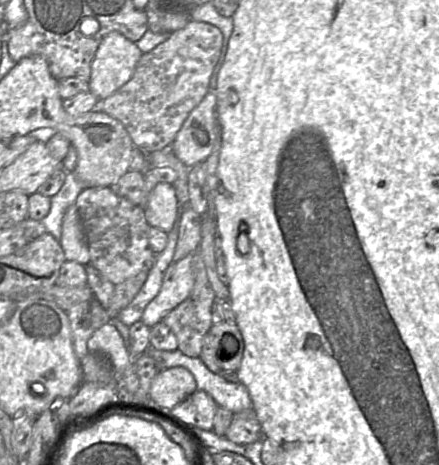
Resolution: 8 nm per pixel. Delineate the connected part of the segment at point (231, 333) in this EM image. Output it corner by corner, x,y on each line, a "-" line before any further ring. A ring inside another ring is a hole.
222,321
212,325
204,337
202,351
199,358
215,374
224,370
237,371
244,353
244,340
236,322
-
216,357
218,367
213,361

